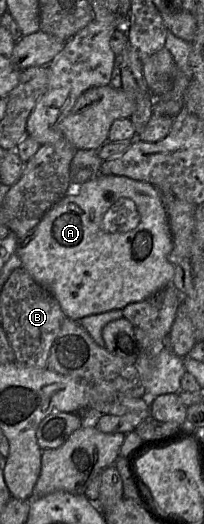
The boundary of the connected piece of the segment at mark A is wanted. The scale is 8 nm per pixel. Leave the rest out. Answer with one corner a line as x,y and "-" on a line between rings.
98,175
73,191
74,195
66,195
55,204
41,219
35,229
25,239
18,241
16,251
16,254
22,261
22,268
29,273
36,283
46,289
58,301
67,318
80,321
91,315
98,315
113,310
123,310
127,305
146,300
159,290
171,285
174,277
174,267
169,261
169,255
173,250
173,239
169,228
164,198
157,188
148,183
123,176

